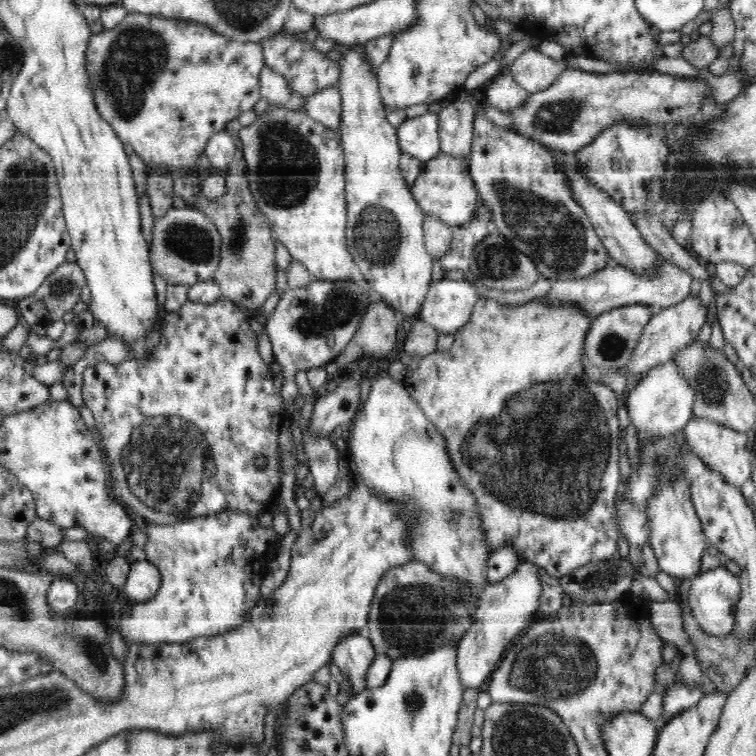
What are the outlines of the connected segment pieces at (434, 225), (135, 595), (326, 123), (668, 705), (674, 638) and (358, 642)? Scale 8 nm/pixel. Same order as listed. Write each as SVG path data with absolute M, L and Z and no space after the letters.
M425 215L423 220L424 241L432 260L440 260L451 250L455 229L438 218L429 218L428 215Z
M130 561L124 596L127 601L136 601L137 605L150 603L159 594L163 586L162 574L152 563Z
M336 84L326 87L324 92L323 90L316 92L309 100L302 100L302 102L304 102L304 110L301 111L303 114L310 116L336 135L339 134L343 117L341 95Z
M677 683L668 686L662 695L662 721L670 720L687 708L692 708L703 697L698 686L688 687Z
M671 597L667 602L651 602L649 616L653 629L659 634L664 643L672 644L684 656L694 655L694 647L684 633L684 616L682 606L677 597Z
M364 630L351 633L338 642L329 664L335 664L346 676L353 695L367 687L365 676L377 653L370 641L366 640Z

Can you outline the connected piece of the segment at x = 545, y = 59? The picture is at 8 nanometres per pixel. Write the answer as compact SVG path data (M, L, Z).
M530 49L517 56L505 71L531 95L550 87L564 70L572 70L567 67L565 59L553 60L538 49Z

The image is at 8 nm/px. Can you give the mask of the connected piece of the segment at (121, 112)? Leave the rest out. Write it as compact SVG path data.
M128 14L124 20L111 28L104 29L101 33L93 34L85 46L85 72L89 79L89 88L96 96L96 107L104 119L113 129L114 135L118 140L130 142L134 152L142 156L142 160L148 166L160 166L164 164L169 169L169 174L178 178L180 172L188 172L196 166L198 154L205 152L206 142L216 134L216 132L225 131L226 122L238 118L246 110L253 110L256 103L261 99L259 89L259 78L262 68L265 66L263 59L263 48L261 43L238 43L230 40L224 35L218 35L209 30L206 26L199 26L192 22L181 22L181 20L172 20L161 18L161 16L144 16L142 14Z

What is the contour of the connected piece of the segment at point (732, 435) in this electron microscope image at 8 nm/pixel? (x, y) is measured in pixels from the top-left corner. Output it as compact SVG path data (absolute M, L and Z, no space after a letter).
M690 418L682 430L682 436L692 454L704 463L707 470L721 476L728 486L741 490L742 484L751 477L755 463L750 452L751 434L740 433L716 421Z

